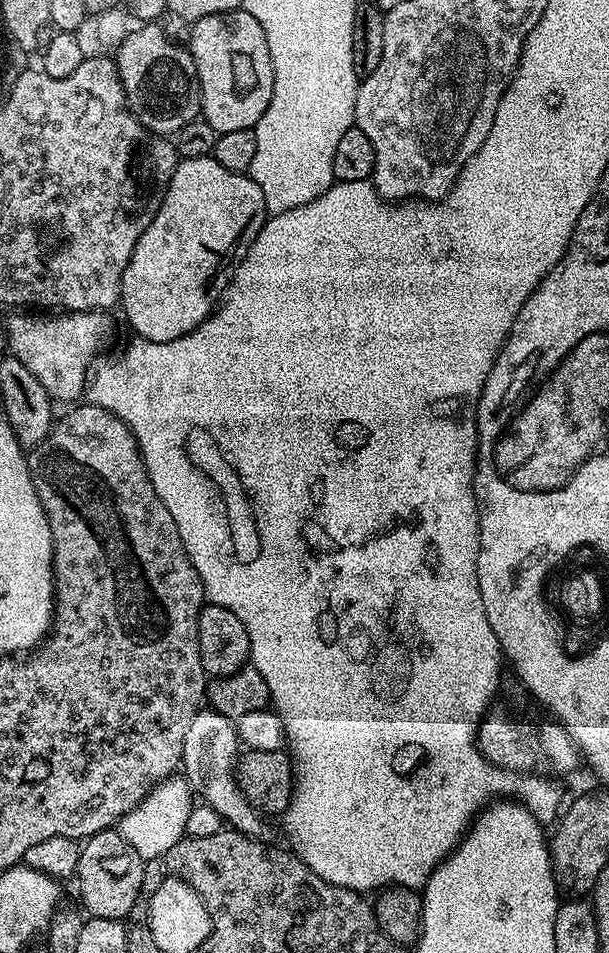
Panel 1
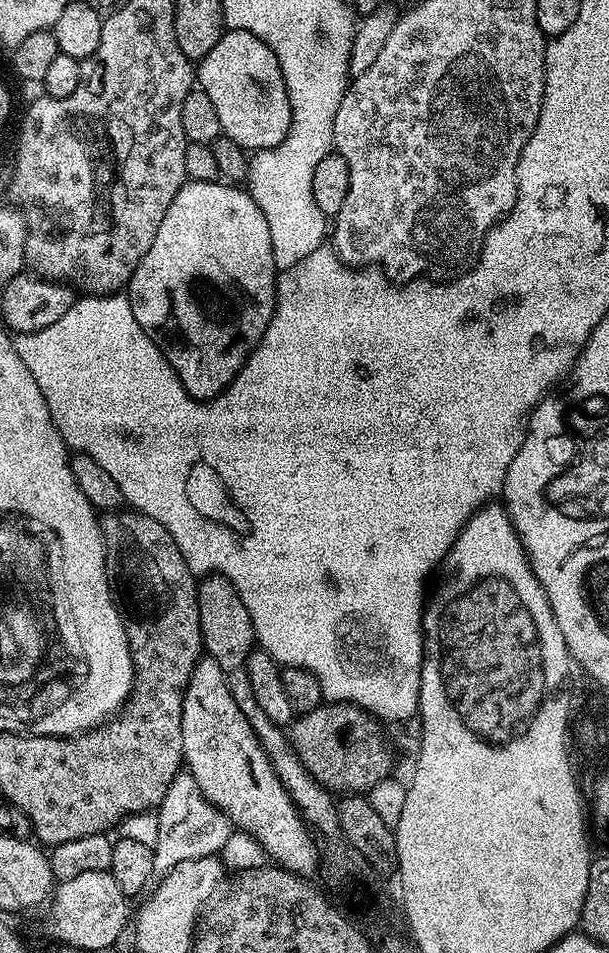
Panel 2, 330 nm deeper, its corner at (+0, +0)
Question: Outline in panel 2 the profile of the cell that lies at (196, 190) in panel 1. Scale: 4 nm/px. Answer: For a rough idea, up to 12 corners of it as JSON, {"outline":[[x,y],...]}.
{"outline":[[188,180],[128,279],[195,400],[276,309],[251,194]]}

